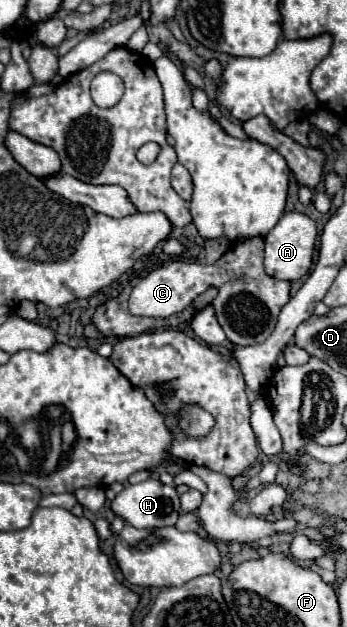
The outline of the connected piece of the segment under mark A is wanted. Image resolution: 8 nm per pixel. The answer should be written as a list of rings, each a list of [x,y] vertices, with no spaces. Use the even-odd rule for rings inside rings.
[[[286,212],[280,222],[264,236],[266,240],[266,258],[264,258],[264,270],[276,278],[276,280],[300,280],[304,274],[308,274],[314,258],[314,244],[316,244],[316,222],[300,212]]]

